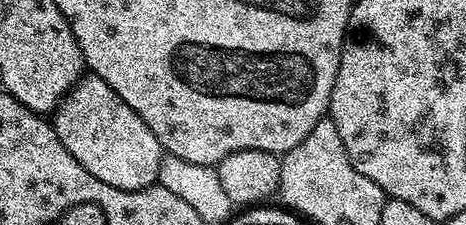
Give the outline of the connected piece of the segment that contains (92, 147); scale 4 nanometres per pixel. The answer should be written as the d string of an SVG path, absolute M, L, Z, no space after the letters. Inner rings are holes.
M92 73L78 79L77 84L65 94L52 112L51 122L59 141L99 181L115 185L115 189L138 191L157 183L163 148L161 142L147 129L143 117L107 85L99 76Z

